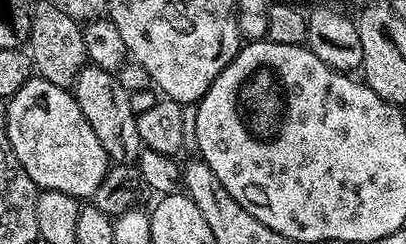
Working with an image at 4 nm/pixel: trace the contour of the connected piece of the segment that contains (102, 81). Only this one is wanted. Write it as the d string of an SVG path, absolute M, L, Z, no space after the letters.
M87 65L76 77L72 94L80 105L80 113L84 113L84 121L88 121L88 125L92 125L92 133L100 137L100 145L104 145L104 153L111 164L137 164L138 154L144 149L140 141L140 129L136 129L138 116L132 113L130 92L120 85L117 74Z

